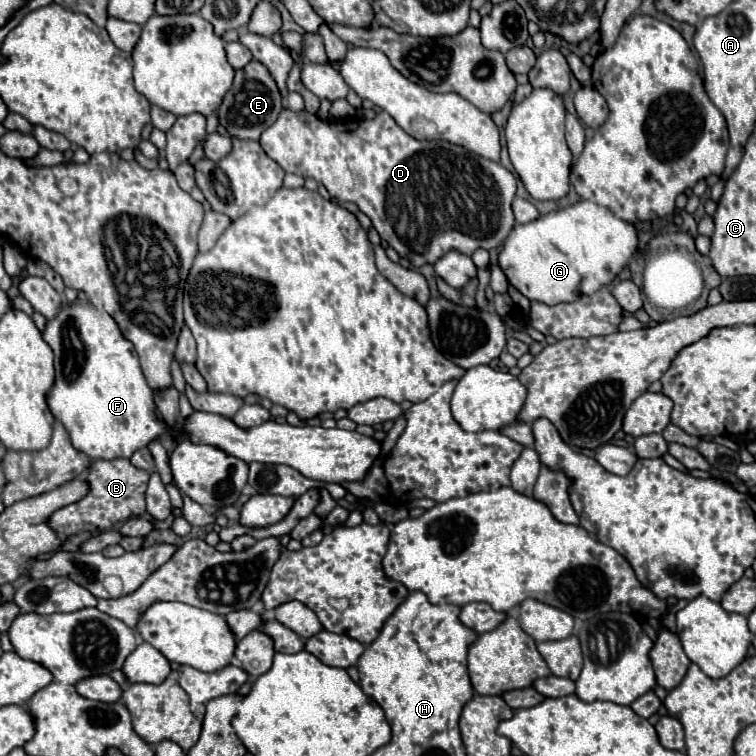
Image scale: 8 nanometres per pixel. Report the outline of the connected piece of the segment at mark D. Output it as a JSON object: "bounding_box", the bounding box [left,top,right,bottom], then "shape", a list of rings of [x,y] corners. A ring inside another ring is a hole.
{"bounding_box":[259,109,517,267],"shape":[[[283,109],[277,121],[263,131],[259,143],[285,173],[313,177],[323,183],[337,201],[345,203],[349,199],[357,203],[359,209],[369,215],[381,239],[401,257],[409,259],[413,267],[435,263],[447,251],[461,251],[465,255],[473,255],[475,249],[491,251],[505,241],[515,225],[511,203],[517,181],[511,171],[447,141],[419,141],[407,135],[385,111],[377,113],[371,121],[347,119],[347,123],[341,123],[323,121],[307,111]]]}

